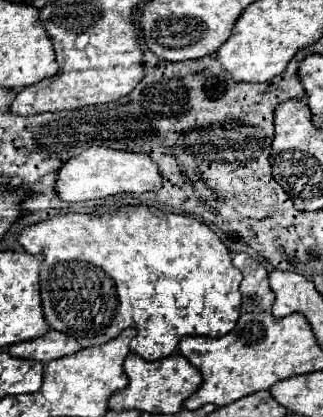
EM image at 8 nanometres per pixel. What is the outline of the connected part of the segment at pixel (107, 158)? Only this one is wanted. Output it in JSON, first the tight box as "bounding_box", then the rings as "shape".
{"bounding_box":[55,146,161,202],"shape":[[[93,146],[81,152],[79,156],[73,156],[71,160],[67,160],[57,170],[57,182],[55,182],[55,192],[63,202],[95,200],[111,194],[121,194],[121,192],[141,194],[157,188],[161,188],[161,174],[157,170],[157,164],[153,164],[149,156],[123,152],[123,150],[109,150],[105,146]]]}

